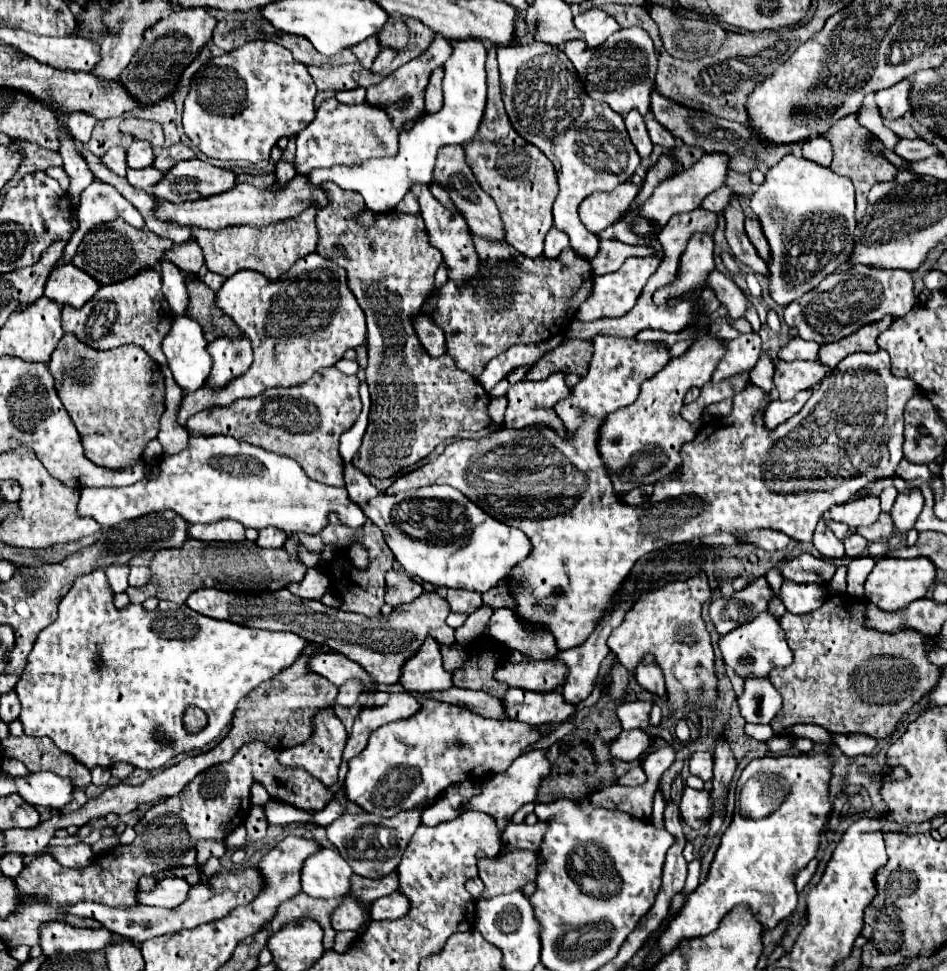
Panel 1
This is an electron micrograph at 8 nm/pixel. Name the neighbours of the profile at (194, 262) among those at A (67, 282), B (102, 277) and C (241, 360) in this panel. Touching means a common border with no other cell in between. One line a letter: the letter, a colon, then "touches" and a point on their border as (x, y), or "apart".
A: apart
B: touches (167, 250)
C: apart

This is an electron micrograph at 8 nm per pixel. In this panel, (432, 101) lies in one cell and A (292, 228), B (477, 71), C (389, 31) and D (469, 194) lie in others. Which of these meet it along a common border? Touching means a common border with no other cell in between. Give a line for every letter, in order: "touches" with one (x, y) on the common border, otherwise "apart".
A: apart
B: touches (442, 95)
C: apart
D: apart

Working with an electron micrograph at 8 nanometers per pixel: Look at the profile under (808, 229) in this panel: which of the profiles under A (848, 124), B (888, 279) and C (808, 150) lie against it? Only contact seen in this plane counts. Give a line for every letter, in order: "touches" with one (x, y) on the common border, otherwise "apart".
A: touches (854, 192)
B: touches (815, 286)
C: touches (815, 161)

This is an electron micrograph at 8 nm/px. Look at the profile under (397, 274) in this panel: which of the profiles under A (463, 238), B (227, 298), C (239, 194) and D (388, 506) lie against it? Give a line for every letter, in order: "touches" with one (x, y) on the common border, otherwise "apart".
A: touches (429, 240)
B: touches (349, 289)
C: touches (325, 195)
D: touches (359, 470)

